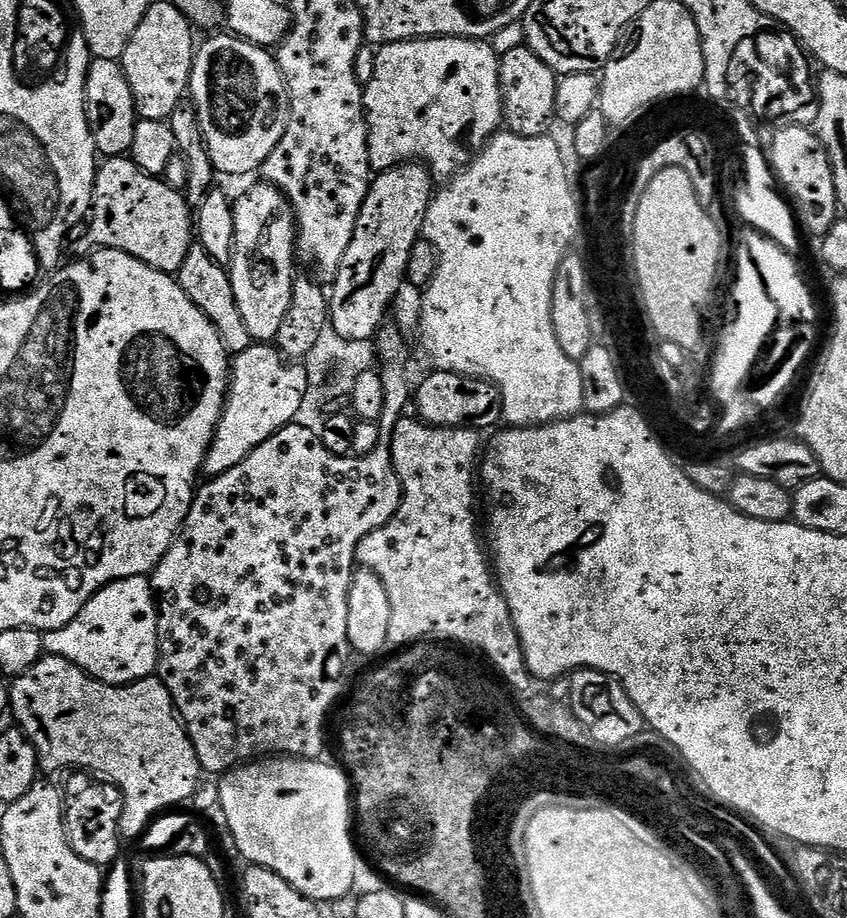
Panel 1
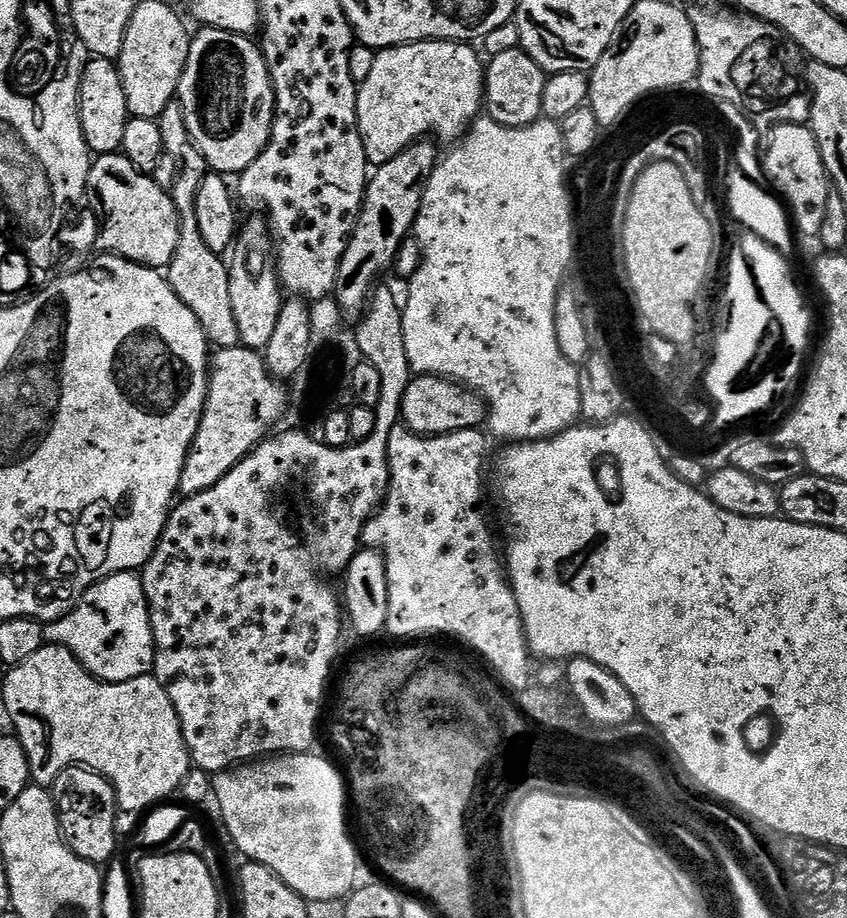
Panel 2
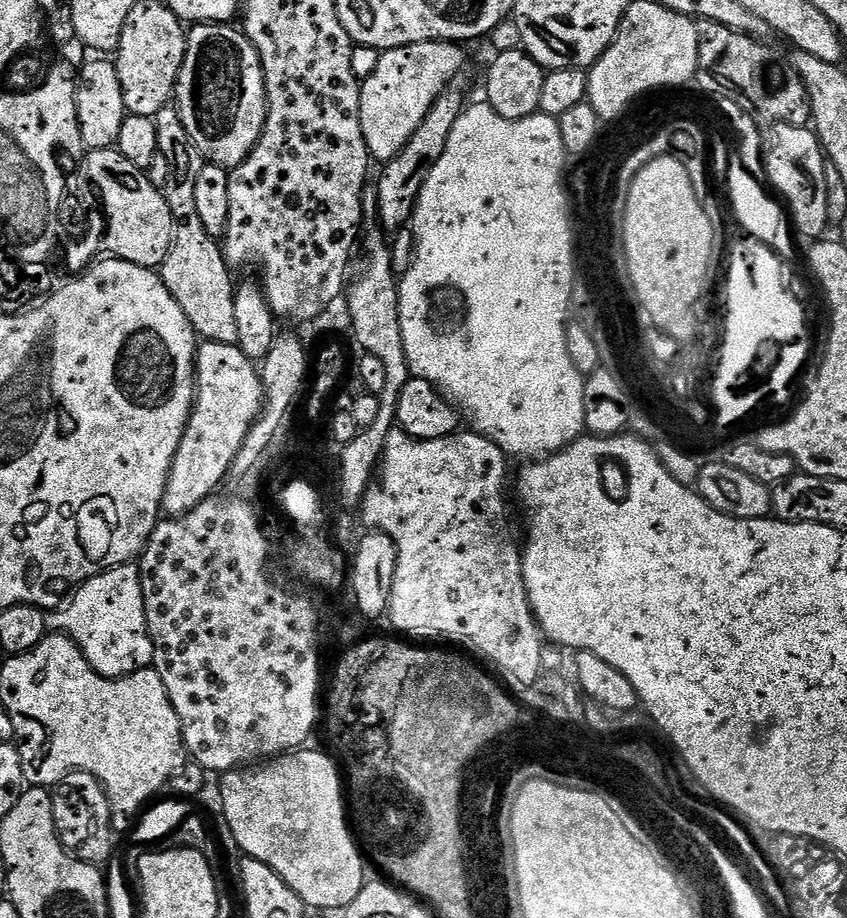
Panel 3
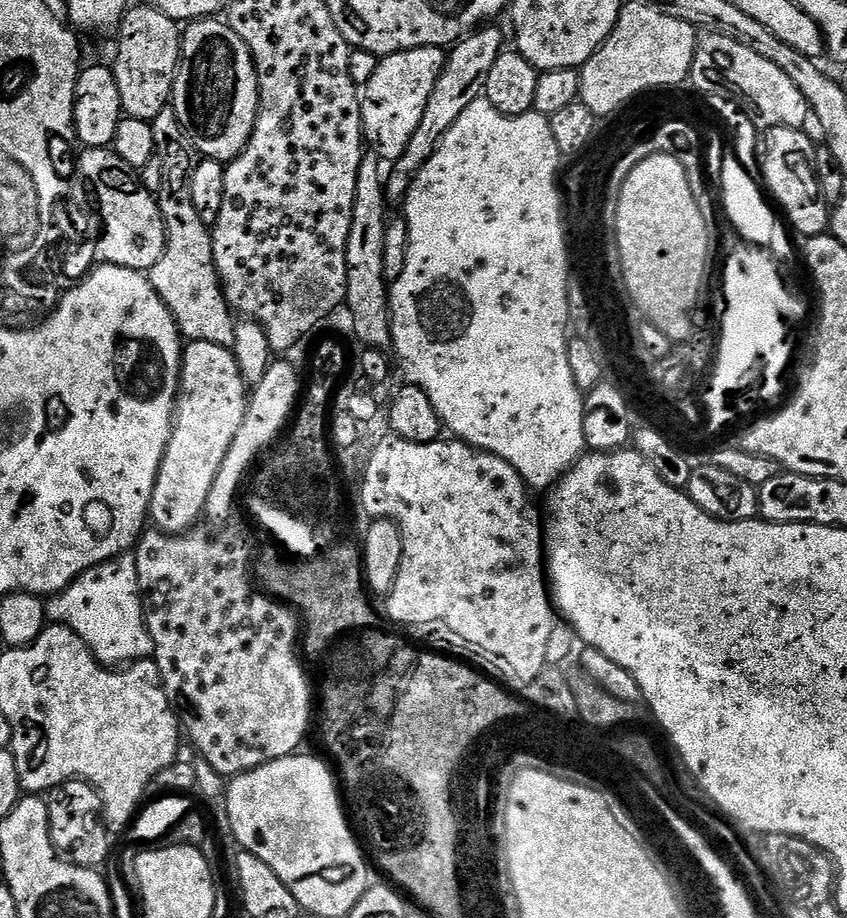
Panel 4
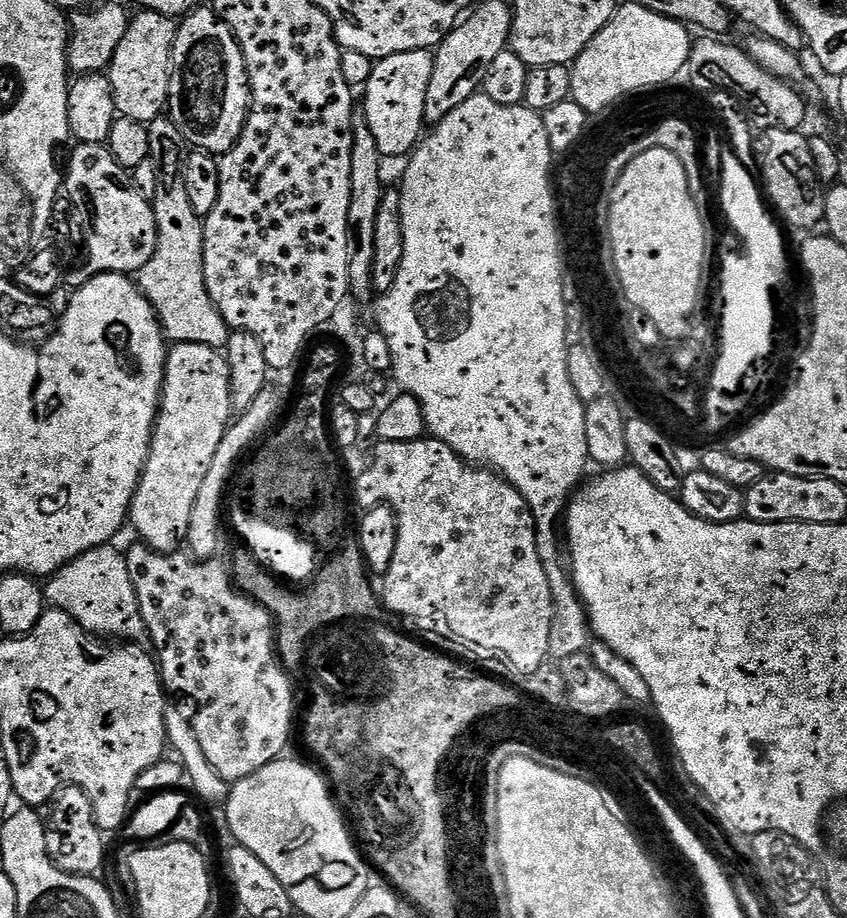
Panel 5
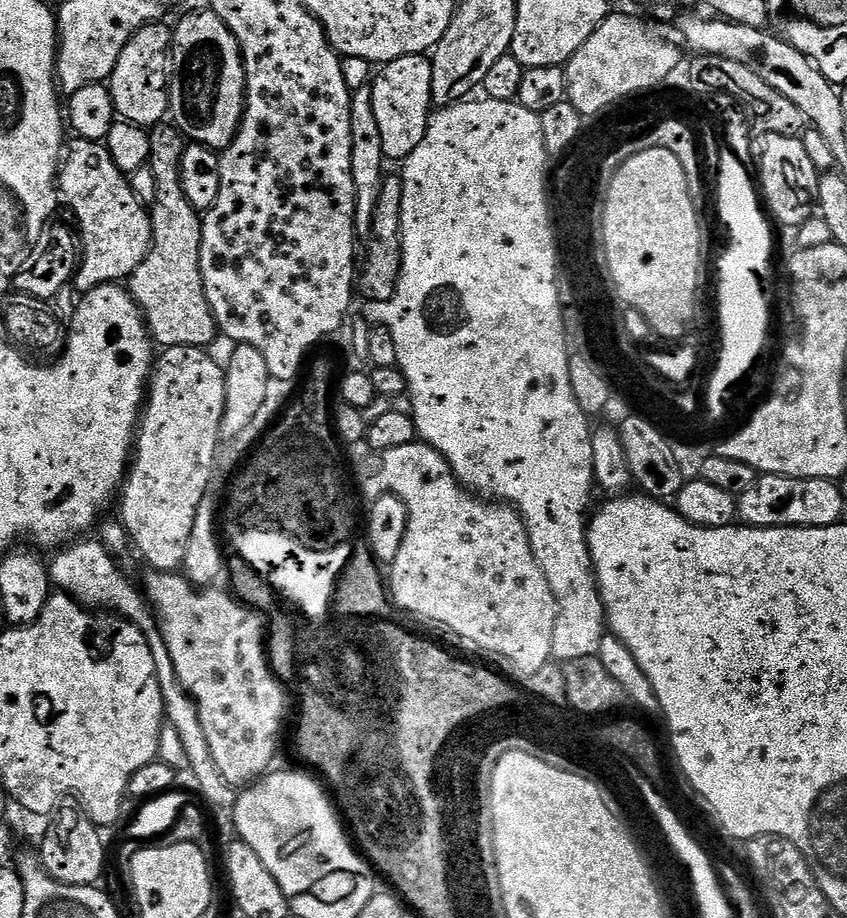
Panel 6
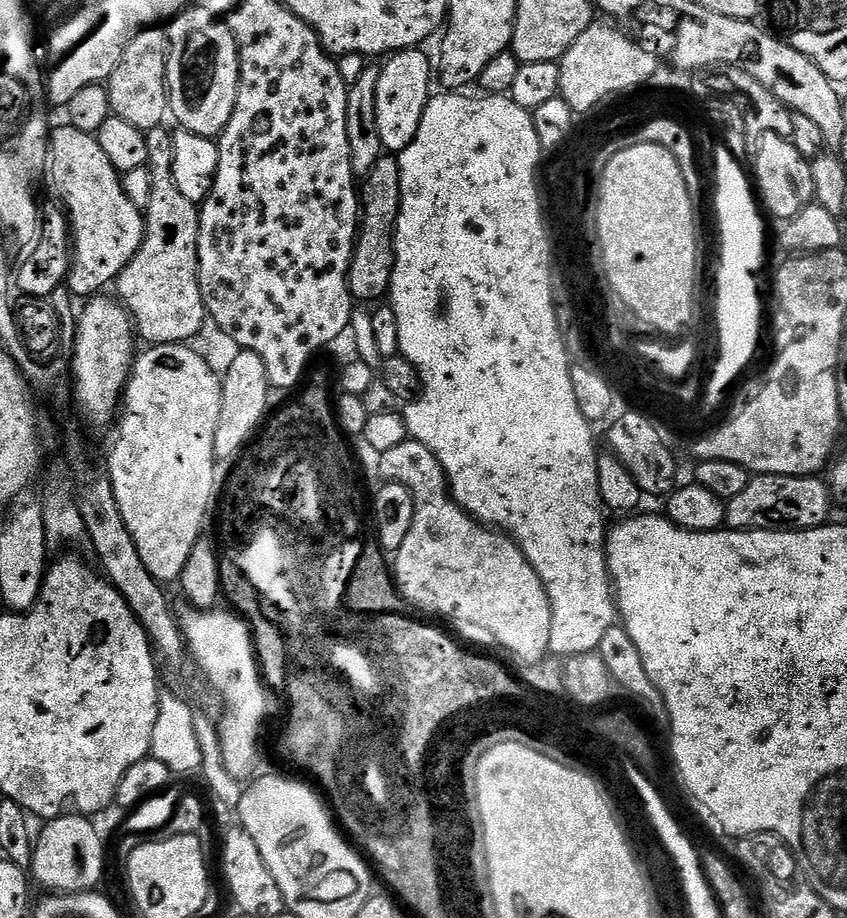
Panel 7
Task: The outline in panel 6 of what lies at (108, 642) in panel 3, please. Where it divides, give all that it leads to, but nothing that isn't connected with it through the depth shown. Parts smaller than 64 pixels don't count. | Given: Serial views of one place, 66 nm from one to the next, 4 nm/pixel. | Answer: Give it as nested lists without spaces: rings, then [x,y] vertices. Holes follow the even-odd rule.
[[[88,538],[77,539],[75,542],[61,547],[57,551],[61,552],[53,560],[50,560],[51,583],[57,589],[75,596],[77,600],[87,602],[93,609],[107,610],[109,613],[119,614],[139,625],[146,622],[150,612],[146,607],[145,597],[141,594],[137,585],[135,588],[124,577],[123,570],[116,565],[119,564],[117,557],[113,556],[108,551],[108,547],[100,543],[99,539],[84,539]]]

